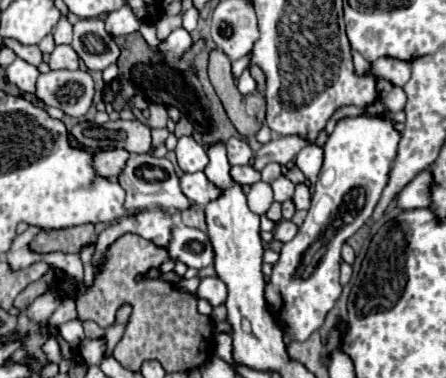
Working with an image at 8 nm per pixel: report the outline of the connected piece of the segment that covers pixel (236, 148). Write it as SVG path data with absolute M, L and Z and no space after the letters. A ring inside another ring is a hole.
M234 137L226 143L226 151L228 151L230 165L248 165L254 155L254 151L244 139L234 139Z

